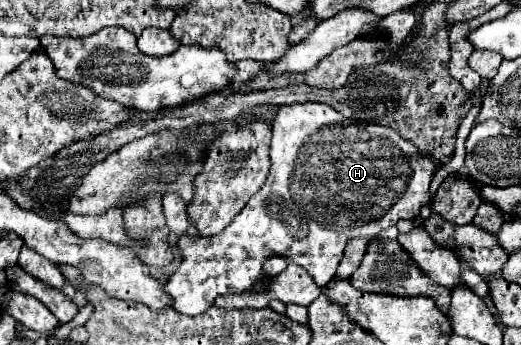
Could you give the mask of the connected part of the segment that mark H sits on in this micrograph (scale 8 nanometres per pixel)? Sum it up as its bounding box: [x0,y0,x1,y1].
[165,103,437,315]

